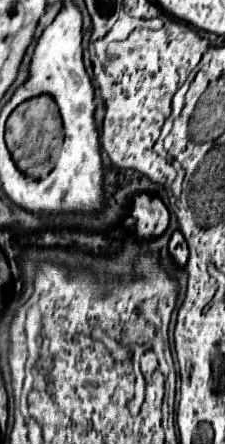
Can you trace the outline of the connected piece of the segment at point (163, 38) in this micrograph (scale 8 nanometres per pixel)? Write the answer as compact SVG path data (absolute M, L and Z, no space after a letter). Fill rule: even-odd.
M165 18L159 30L135 29L125 40L110 43L107 54L111 59L105 65L94 57L94 78L105 102L101 146L113 164L135 168L145 176L153 172L153 144L171 114L171 98L185 82L193 64L201 60L207 46L207 40L191 26Z

